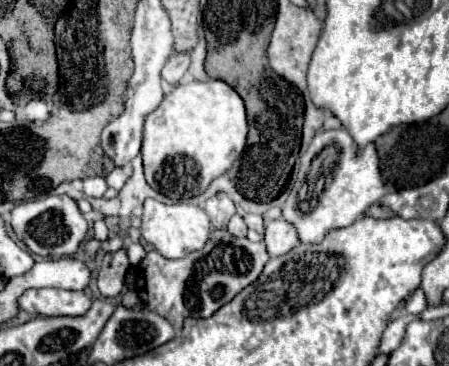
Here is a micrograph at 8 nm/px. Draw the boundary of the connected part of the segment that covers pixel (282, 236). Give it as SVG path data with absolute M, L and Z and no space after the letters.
M277 218L265 226L265 246L271 258L287 254L297 244L297 232L293 232L293 226L285 224L285 220Z

